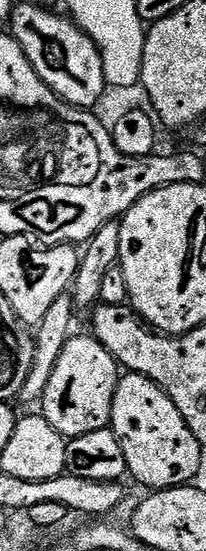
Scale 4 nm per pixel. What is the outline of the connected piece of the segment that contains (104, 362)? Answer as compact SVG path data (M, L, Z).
M77 333L69 338L58 364L50 375L50 384L42 399L44 418L65 439L86 436L86 432L98 432L109 429L114 408L114 392L122 377L119 362L106 352L106 348L91 333Z

